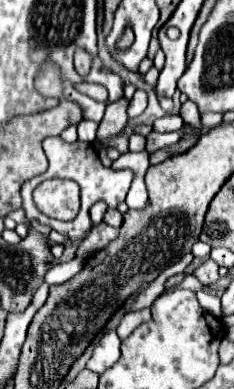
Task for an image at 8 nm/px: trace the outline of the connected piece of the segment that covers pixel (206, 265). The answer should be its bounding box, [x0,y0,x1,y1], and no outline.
[194,259,218,285]

